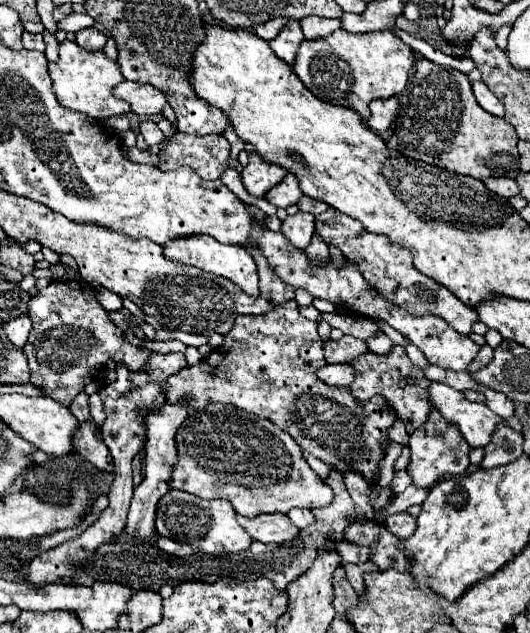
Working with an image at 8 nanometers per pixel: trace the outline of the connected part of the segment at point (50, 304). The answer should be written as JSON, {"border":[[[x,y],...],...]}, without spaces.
{"border":[[[64,280],[50,282],[30,300],[28,316],[32,320],[32,332],[24,352],[32,370],[32,384],[48,392],[50,398],[62,402],[64,406],[70,406],[76,394],[80,394],[84,386],[94,380],[108,358],[114,358],[114,362],[124,362],[130,370],[144,368],[158,382],[186,366],[184,354],[156,354],[128,344],[124,340],[124,332],[110,322],[106,310],[96,300],[94,288],[86,282],[84,290]]]}

